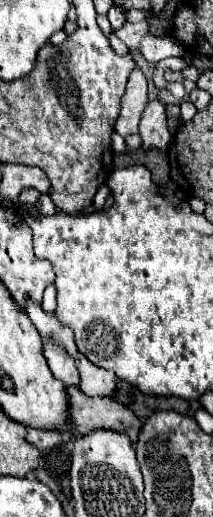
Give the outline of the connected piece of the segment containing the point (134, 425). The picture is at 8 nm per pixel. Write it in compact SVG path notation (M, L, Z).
M77 386L67 388L69 396L69 420L73 426L73 432L77 434L89 434L95 428L109 428L115 432L125 432L131 442L137 442L141 422L139 418L125 408L123 404L115 402L109 396L87 396Z

